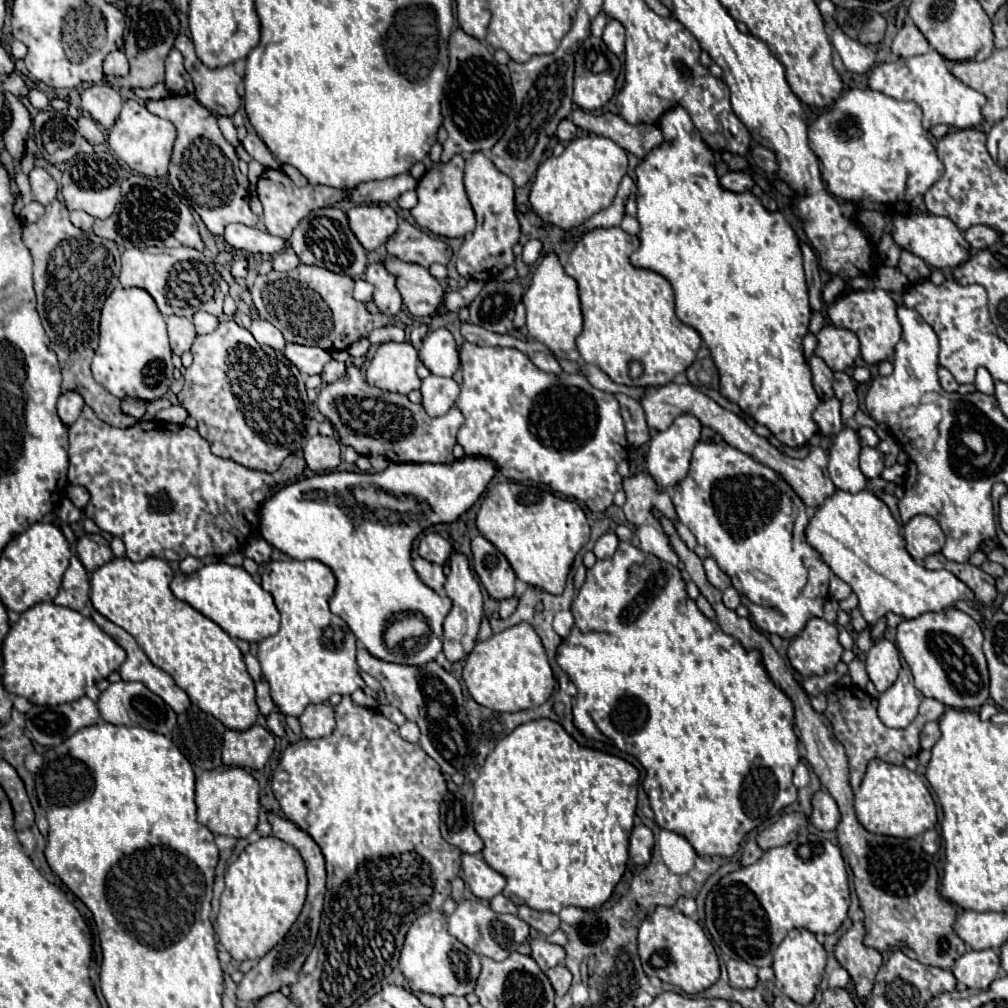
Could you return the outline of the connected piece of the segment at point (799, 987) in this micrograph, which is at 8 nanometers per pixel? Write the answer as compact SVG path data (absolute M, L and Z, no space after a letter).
M791 930L773 954L775 980L785 992L785 996L789 996L793 1002L803 1004L803 1006L811 1004L821 984L821 978L823 978L825 958L827 958L825 948L817 942L815 934L811 934L809 930Z

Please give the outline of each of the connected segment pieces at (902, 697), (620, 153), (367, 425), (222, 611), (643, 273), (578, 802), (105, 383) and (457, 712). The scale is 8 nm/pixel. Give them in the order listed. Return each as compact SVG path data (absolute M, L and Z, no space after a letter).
M907 666L901 668L899 678L891 688L887 688L879 698L877 714L881 722L889 728L905 728L915 720L923 694L913 686L913 676Z
M583 136L567 144L561 156L547 158L535 174L529 192L531 210L557 228L571 230L581 226L589 216L605 210L617 192L621 178L627 174L627 152L605 136Z
M349 366L345 378L321 388L317 410L333 422L341 444L355 448L357 454L381 454L389 462L413 464L451 464L455 460L455 434L463 422L463 414L455 406L445 416L431 418L421 404L413 404L407 396L369 386L357 366Z
M211 562L191 574L175 574L171 582L171 592L199 610L203 616L219 624L231 638L261 642L279 630L279 612L275 608L273 596L265 592L253 576L241 566L229 566L225 562Z
M597 228L581 236L575 244L565 272L579 286L579 300L583 312L583 332L577 338L577 348L585 364L601 368L613 382L627 386L665 386L679 372L685 372L701 346L701 336L691 326L683 324L675 314L675 298L671 284L657 272L635 268L629 262L631 252L639 246L639 238L621 228Z
M547 718L541 720L533 720L527 724L517 726L509 736L505 736L495 750L487 756L485 764L479 770L479 776L473 784L475 788L475 798L473 798L473 820L475 820L475 832L481 836L483 840L483 860L497 870L499 874L505 876L507 884L503 888L503 894L513 900L517 906L525 904L533 910L539 912L553 912L559 914L561 908L565 906L577 906L583 910L591 910L601 906L613 892L615 884L621 880L625 866L627 866L627 848L629 848L629 834L633 828L633 820L635 820L635 810L637 810L637 786L639 786L639 772L635 766L631 766L629 762L625 762L619 756L613 754L605 754L605 752L597 752L591 748L583 748L579 746L565 730L561 724L551 722Z
M117 286L101 308L99 348L91 364L95 382L117 398L131 396L145 402L163 398L171 386L171 354L165 318L153 298L149 298L149 292Z
M361 644L357 646L357 664L363 672L371 674L381 682L389 704L399 708L407 720L417 722L417 726L421 728L419 744L441 766L441 772L467 774L477 766L475 748L469 740L469 720L463 708L461 686L451 672L447 672L435 660L423 666L385 662L369 654Z

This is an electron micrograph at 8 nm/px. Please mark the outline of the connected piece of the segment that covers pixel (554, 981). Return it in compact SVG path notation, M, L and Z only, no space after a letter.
M559 964L559 966L551 968L551 970L547 972L547 976L549 976L549 980L551 980L551 986L553 986L557 998L561 998L561 996L569 990L569 986L571 986L571 972L569 972L563 964Z

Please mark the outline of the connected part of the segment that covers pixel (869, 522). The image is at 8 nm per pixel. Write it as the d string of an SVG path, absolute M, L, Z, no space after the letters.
M837 488L835 494L827 496L823 504L813 510L805 536L827 566L857 594L859 610L869 626L887 612L917 618L925 612L951 610L957 600L975 600L973 592L955 574L947 570L927 570L909 556L901 526L887 504L867 490L849 494Z

